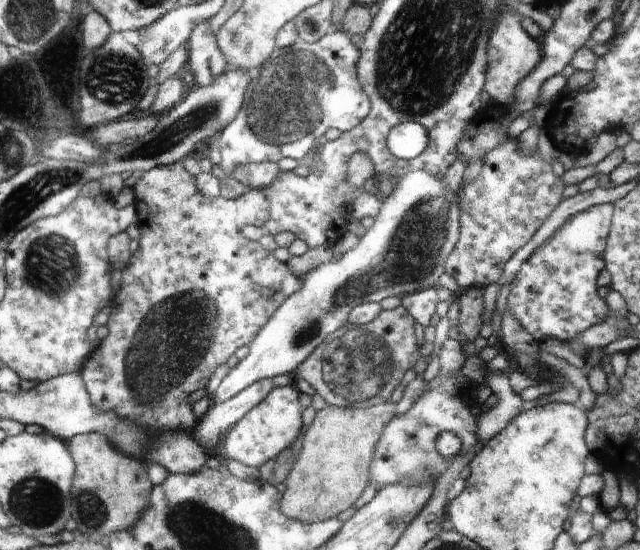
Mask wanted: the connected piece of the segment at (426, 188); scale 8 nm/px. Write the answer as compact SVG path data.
M409 172L396 180L390 196L382 198L382 208L374 218L374 224L367 228L366 234L358 240L358 244L338 260L330 260L326 264L316 266L314 270L306 272L302 288L288 296L282 306L272 314L272 318L260 328L252 342L248 342L242 351L240 362L229 369L218 388L211 394L212 404L222 404L253 382L264 378L274 378L279 374L294 376L296 370L312 351L327 336L348 323L348 314L363 302L381 302L390 296L403 297L427 288L438 287L438 278L445 272L445 262L454 250L459 239L460 208L455 192L450 192L439 178L430 176L428 172Z

